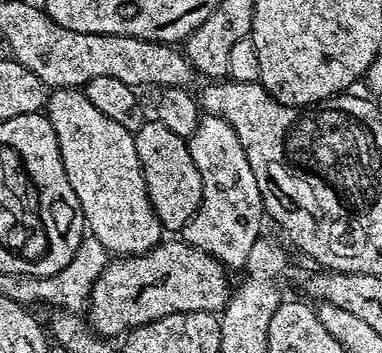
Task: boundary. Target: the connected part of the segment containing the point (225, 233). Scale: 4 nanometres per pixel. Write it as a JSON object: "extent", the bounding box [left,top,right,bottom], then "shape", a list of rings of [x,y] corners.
{"extent":[180,116,267,268],"shape":[[[212,116],[202,117],[187,141],[191,160],[195,160],[195,168],[199,168],[203,192],[201,208],[181,229],[180,237],[188,246],[207,252],[226,268],[244,267],[251,248],[263,234],[261,221],[267,218],[265,205],[259,196],[259,184],[255,184],[251,164],[247,164],[247,152],[243,152],[243,144],[239,144],[235,128],[231,128],[227,120]]]}

